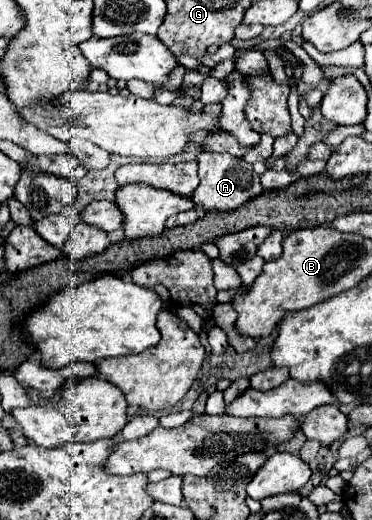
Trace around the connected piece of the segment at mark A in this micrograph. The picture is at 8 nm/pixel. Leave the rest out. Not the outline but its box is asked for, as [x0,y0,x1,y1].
[192,152,262,210]

